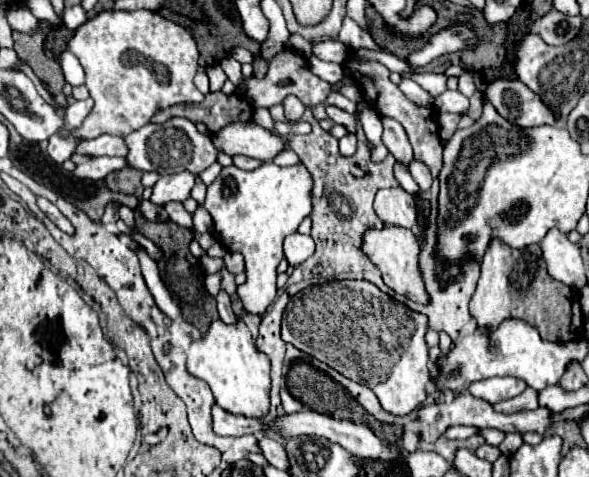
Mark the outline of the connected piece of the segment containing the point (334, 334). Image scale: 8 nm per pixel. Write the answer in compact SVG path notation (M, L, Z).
M327 281L327 283L323 283L323 285L307 287L307 289L303 289L303 291L299 291L297 295L291 297L291 301L289 301L289 305L287 305L285 313L283 313L283 323L281 323L281 339L283 339L285 343L291 343L291 345L295 345L297 349L301 349L303 353L307 353L307 355L311 355L311 357L327 363L329 367L333 367L333 369L339 371L341 375L353 379L355 383L361 383L361 385L369 387L369 389L377 395L381 407L383 407L385 411L393 413L393 415L409 415L409 413L411 413L413 409L417 409L417 407L425 401L425 397L427 397L425 387L427 387L427 383L429 383L429 367L427 367L429 347L427 347L427 343L425 343L425 331L427 331L427 317L425 317L425 315L411 311L407 305L395 301L393 297L389 297L387 293L383 293L379 287L375 287L375 285L369 283L369 281Z

